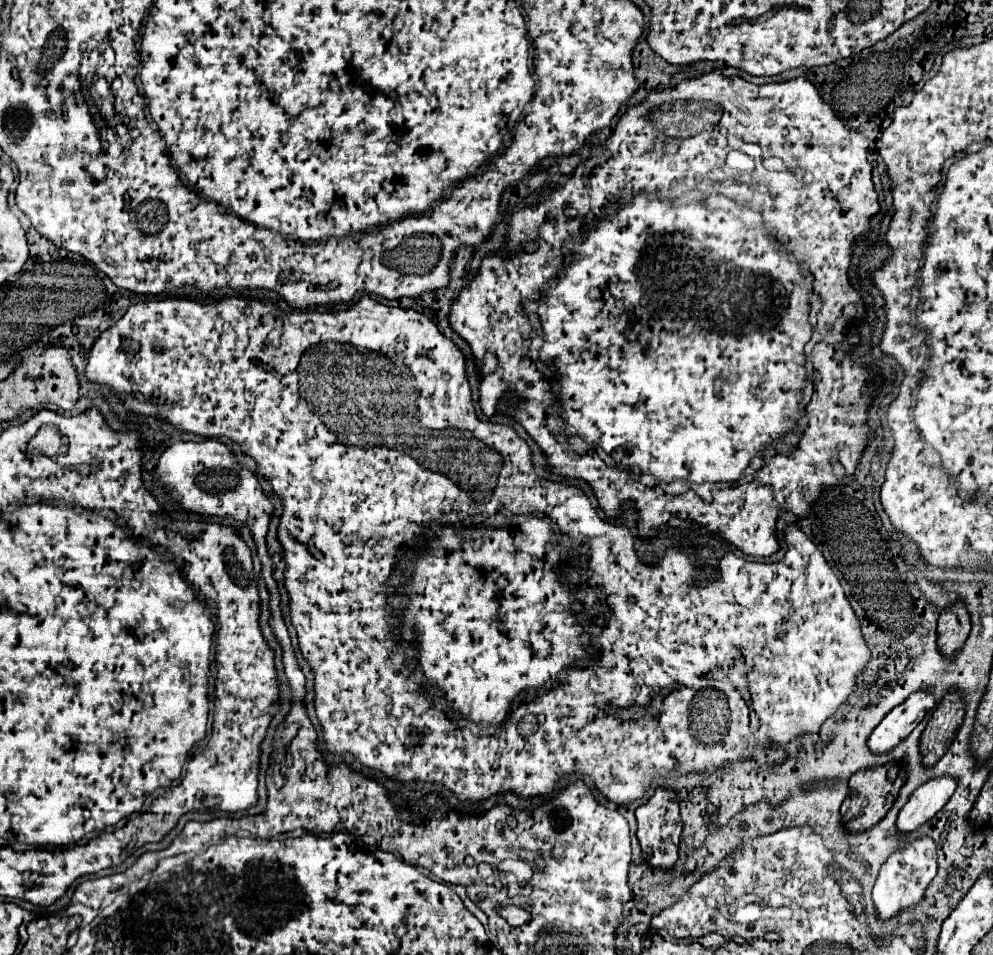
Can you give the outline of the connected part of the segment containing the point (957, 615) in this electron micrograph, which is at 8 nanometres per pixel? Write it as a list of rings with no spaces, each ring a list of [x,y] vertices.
[[[957,602],[951,608],[947,608],[945,612],[941,612],[939,626],[937,626],[939,652],[943,652],[943,656],[947,656],[947,658],[955,656],[955,652],[959,652],[959,648],[963,648],[969,630],[971,630],[969,614],[961,602]]]

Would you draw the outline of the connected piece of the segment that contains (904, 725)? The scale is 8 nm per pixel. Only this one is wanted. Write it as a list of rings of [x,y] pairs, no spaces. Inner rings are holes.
[[[931,692],[911,694],[903,704],[895,706],[871,732],[871,736],[867,738],[867,748],[875,756],[889,752],[897,744],[901,744],[911,734],[911,730],[923,720],[925,712],[933,708],[935,708],[935,698]]]

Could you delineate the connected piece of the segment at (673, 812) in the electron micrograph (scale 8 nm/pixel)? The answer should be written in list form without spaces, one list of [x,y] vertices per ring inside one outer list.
[[[655,790],[645,806],[635,810],[637,816],[637,838],[641,844],[641,852],[645,862],[653,870],[671,870],[679,860],[679,840],[681,840],[681,820],[679,820],[679,806],[675,792],[669,790]]]

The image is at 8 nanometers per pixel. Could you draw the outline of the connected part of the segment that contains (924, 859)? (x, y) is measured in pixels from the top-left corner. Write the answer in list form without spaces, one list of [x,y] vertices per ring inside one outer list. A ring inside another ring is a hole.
[[[919,838],[911,846],[891,854],[887,862],[881,866],[881,872],[873,886],[873,902],[875,902],[877,920],[889,922],[903,910],[917,906],[923,900],[927,886],[935,878],[935,872],[937,872],[937,848],[931,838]]]

